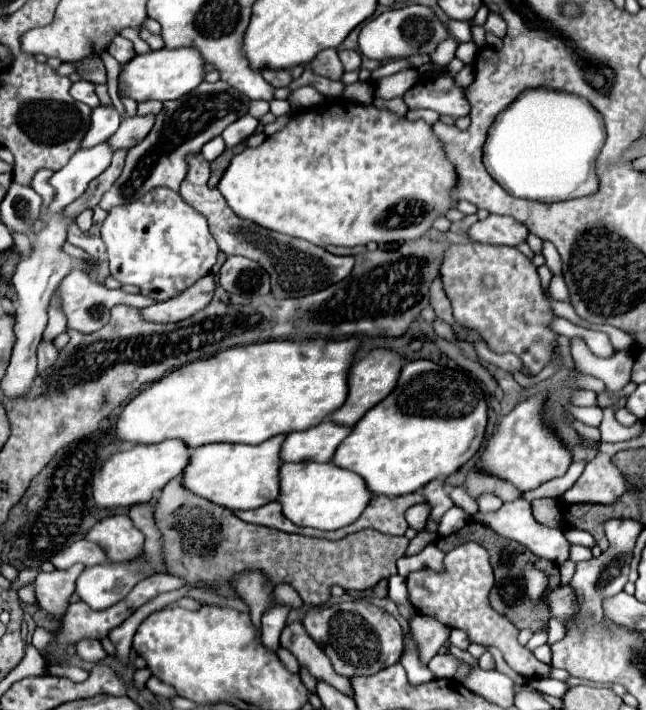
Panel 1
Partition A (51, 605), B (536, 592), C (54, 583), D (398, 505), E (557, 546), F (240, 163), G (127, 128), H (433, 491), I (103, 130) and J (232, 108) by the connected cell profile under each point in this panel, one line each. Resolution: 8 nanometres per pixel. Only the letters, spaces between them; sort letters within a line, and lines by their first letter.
A C
B
D
E
F
G
H
I
J

